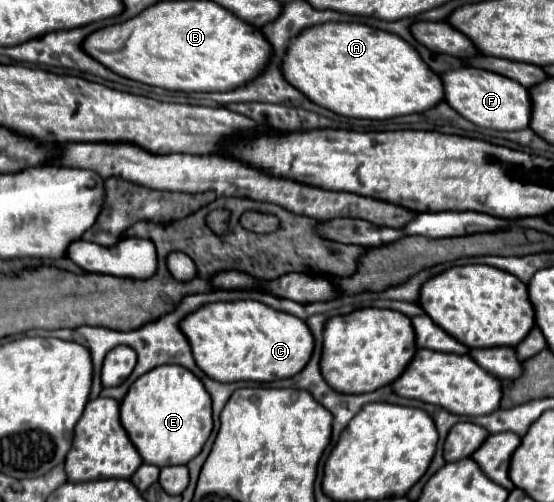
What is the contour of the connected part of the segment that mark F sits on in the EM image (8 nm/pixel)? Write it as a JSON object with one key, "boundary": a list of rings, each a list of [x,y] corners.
{"boundary":[[[476,67],[446,71],[442,75],[442,81],[446,89],[446,103],[474,125],[496,131],[520,131],[528,127],[532,117],[532,99],[530,91],[518,81]]]}

